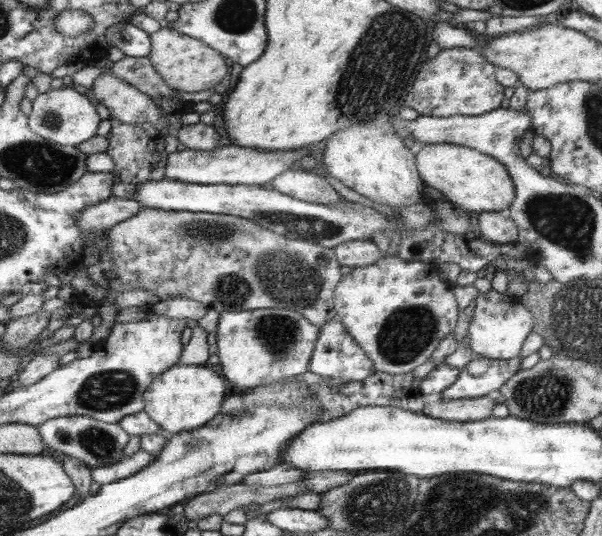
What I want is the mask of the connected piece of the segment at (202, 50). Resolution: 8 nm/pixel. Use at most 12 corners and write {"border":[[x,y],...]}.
{"border":[[169,27],[148,58],[176,91],[201,92],[229,74],[225,56]]}

